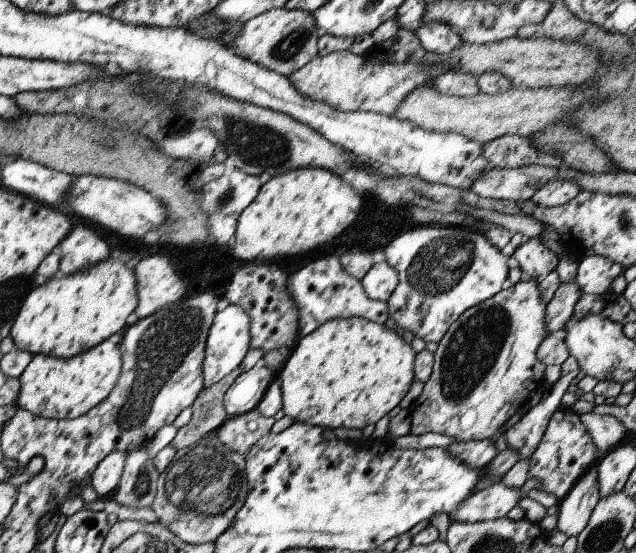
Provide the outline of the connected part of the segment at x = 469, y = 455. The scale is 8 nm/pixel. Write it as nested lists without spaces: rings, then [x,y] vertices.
[[[489,439],[480,441],[460,441],[446,447],[448,451],[454,454],[455,458],[476,467],[485,469],[490,465],[499,454],[495,442]]]

